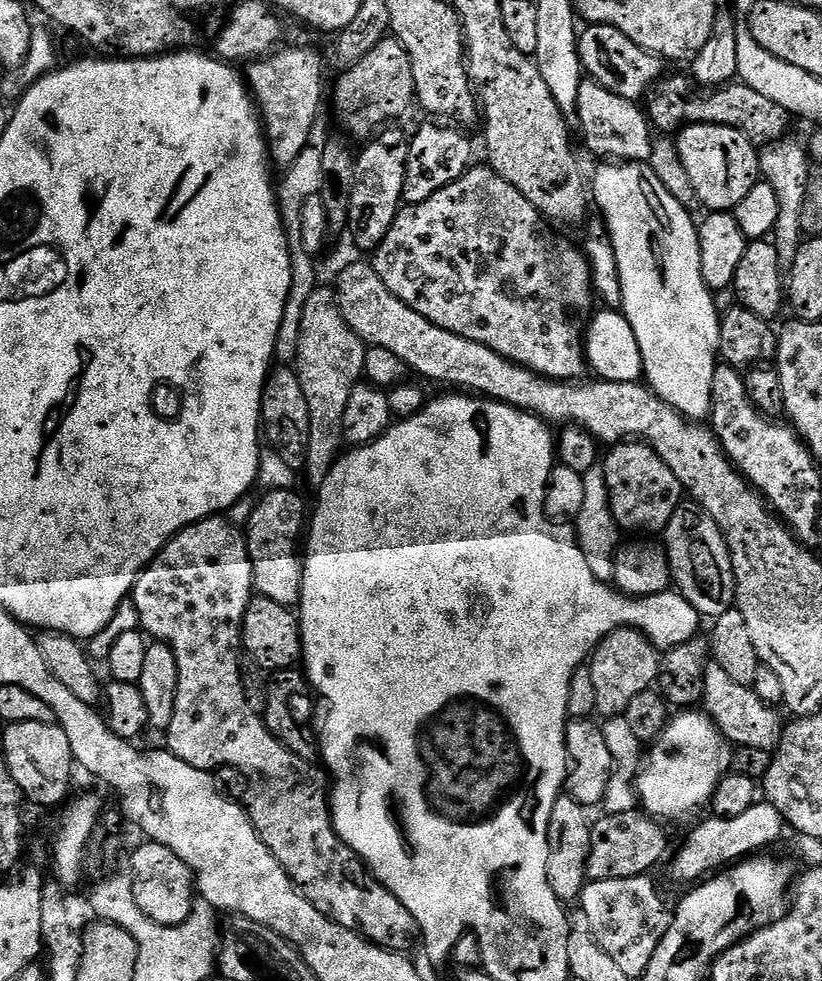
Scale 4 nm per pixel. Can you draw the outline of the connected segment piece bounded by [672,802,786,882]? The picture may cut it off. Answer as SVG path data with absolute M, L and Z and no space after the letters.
M758 802L754 806L750 806L750 810L738 814L738 818L722 818L713 815L711 819L702 821L685 838L684 845L681 846L680 853L677 854L676 861L672 864L672 872L678 879L692 880L691 882L699 881L701 878L749 857L751 854L760 854L771 849L768 847L783 832L786 832L784 819L778 814L776 807L767 802Z

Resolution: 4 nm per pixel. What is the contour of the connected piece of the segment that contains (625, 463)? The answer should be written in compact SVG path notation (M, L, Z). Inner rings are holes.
M621 442L611 445L607 452L602 467L617 529L663 533L682 504L682 489L678 478L674 478L674 470L670 470L670 466L666 466L666 462L662 462L646 442Z

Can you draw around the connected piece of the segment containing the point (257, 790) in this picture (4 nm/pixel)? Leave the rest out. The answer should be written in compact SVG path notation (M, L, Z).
M220 514L207 516L205 520L199 520L182 529L174 539L166 542L164 549L140 571L130 593L134 610L138 610L140 628L153 641L170 646L170 650L174 650L174 658L178 662L178 694L174 698L174 718L170 718L170 726L166 730L166 736L168 736L168 744L166 744L167 751L172 752L178 758L189 761L195 768L206 768L209 770L233 768L234 770L238 770L242 774L242 778L246 778L246 790L244 791L242 803L248 813L250 822L254 826L258 838L262 838L266 850L270 850L270 854L274 854L274 858L280 863L282 870L286 870L286 874L292 879L293 885L298 889L300 895L307 898L328 920L338 922L338 926L346 926L346 930L360 933L371 944L377 944L379 948L388 948L391 952L407 953L409 951L407 948L412 948L415 944L417 947L418 944L418 929L414 914L410 914L410 910L406 910L406 906L402 906L402 902L398 902L398 898L394 898L394 894L385 884L381 884L379 880L369 875L368 866L361 860L360 855L346 842L342 842L342 838L336 832L336 827L332 825L329 777L319 767L316 769L315 767L317 765L313 761L303 760L295 756L265 726L261 713L250 710L245 681L240 681L240 656L242 657L240 627L244 625L244 615L254 595L254 589L252 587L252 563L250 562L248 542L245 533L241 529L239 532L230 521L224 519L228 518Z

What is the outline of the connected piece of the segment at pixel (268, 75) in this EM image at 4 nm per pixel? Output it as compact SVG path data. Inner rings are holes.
M287 48L251 61L246 83L264 125L268 154L273 165L287 166L306 150L320 108L320 56L312 48Z

